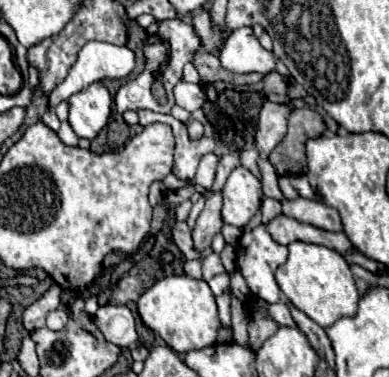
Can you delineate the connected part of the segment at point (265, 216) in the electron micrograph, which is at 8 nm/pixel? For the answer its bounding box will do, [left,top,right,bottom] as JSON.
[261,198,282,224]

